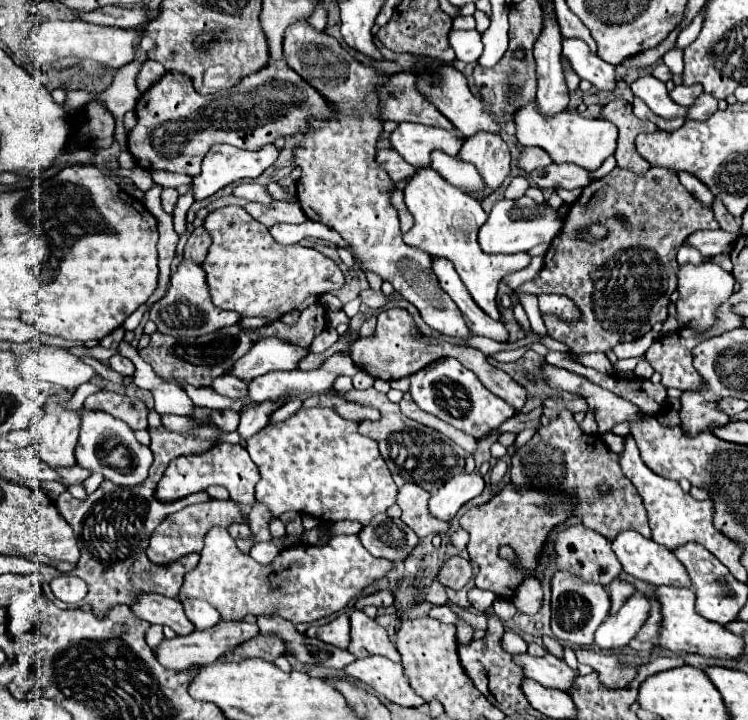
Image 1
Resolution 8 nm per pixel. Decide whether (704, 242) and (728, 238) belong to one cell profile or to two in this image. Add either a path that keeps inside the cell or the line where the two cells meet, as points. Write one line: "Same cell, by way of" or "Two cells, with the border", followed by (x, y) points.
Same cell, by way of (715, 237)

